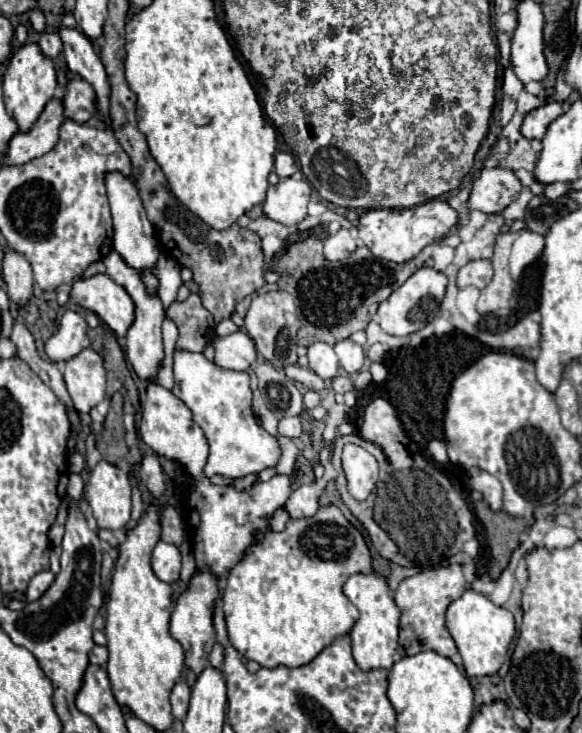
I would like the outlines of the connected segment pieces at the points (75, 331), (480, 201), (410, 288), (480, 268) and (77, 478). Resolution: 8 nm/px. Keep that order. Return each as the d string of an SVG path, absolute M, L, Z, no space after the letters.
M67 310L61 318L57 334L53 334L47 344L45 352L53 362L67 362L69 358L77 356L83 350L83 342L87 338L87 322L75 310Z
M485 168L473 182L469 208L485 214L499 214L505 206L517 200L521 188L523 186L513 170Z
M419 268L403 286L399 286L387 300L383 300L377 308L377 318L379 318L379 326L393 336L407 336L415 330L421 330L427 322L431 322L435 318L435 314L439 312L443 294L445 294L445 286L447 286L447 278L445 274L433 270L433 268Z
M475 260L475 262L467 262L467 266L463 266L457 274L457 286L459 288L467 288L467 286L475 286L475 288L485 288L493 278L493 268L489 260Z
M69 474L69 484L67 484L67 494L75 500L81 498L83 494L83 474Z

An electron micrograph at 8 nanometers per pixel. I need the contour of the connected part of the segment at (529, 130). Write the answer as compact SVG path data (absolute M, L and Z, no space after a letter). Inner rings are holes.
M549 102L549 104L541 106L541 108L535 108L525 116L525 122L521 126L521 134L525 138L529 138L529 140L533 140L533 138L541 140L545 136L545 132L547 132L547 126L555 118L559 118L561 114L563 114L561 102Z

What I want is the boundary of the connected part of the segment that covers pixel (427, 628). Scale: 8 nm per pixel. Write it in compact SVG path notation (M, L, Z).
M449 564L433 570L419 572L415 576L405 578L395 590L395 604L401 610L399 618L399 654L413 656L423 650L433 650L441 656L451 658L457 654L457 646L445 628L445 612L447 606L459 598L467 590L467 580L459 564Z

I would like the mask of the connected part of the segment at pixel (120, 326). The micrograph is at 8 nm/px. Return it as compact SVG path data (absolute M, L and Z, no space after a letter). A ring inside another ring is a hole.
M107 274L77 278L71 286L71 302L95 312L117 336L125 336L133 322L135 304L131 296Z

